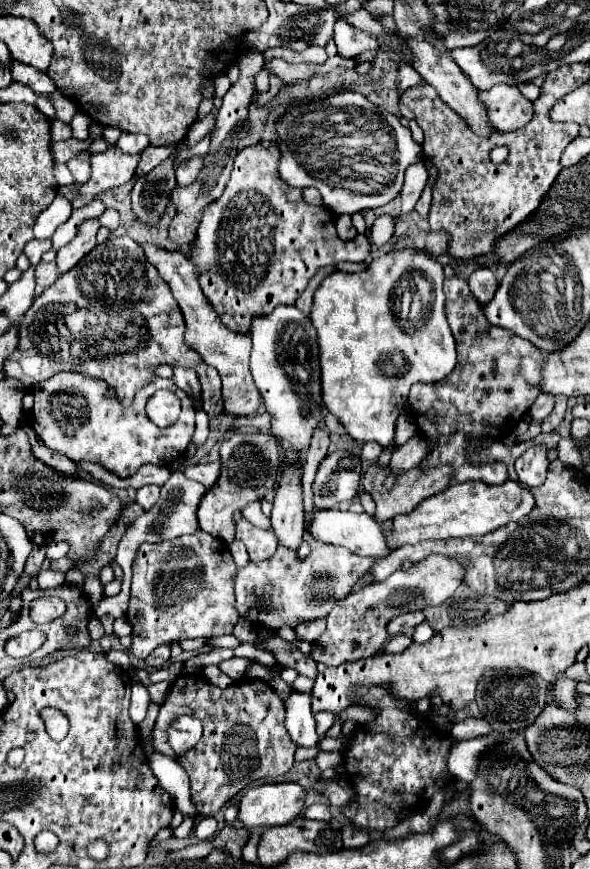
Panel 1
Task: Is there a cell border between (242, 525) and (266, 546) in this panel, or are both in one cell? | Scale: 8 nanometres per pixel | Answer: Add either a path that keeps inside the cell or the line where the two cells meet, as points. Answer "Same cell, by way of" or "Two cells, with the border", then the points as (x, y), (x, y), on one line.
Same cell, by way of (254, 534)

